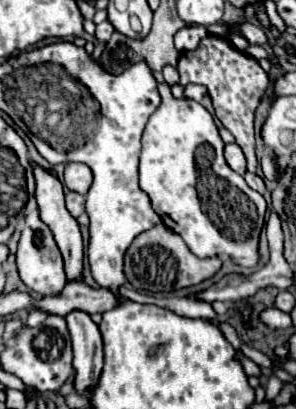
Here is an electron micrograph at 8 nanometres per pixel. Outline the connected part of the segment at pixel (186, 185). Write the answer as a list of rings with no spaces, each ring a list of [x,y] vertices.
[[[166,82],[158,84],[162,96],[160,108],[150,116],[144,136],[142,136],[142,156],[140,156],[140,188],[150,196],[154,210],[162,222],[180,234],[198,258],[210,256],[228,256],[234,264],[256,268],[260,262],[258,242],[266,218],[266,200],[262,194],[252,190],[246,180],[236,174],[224,160],[224,142],[220,138],[218,126],[212,114],[198,102],[180,98],[176,100]]]

